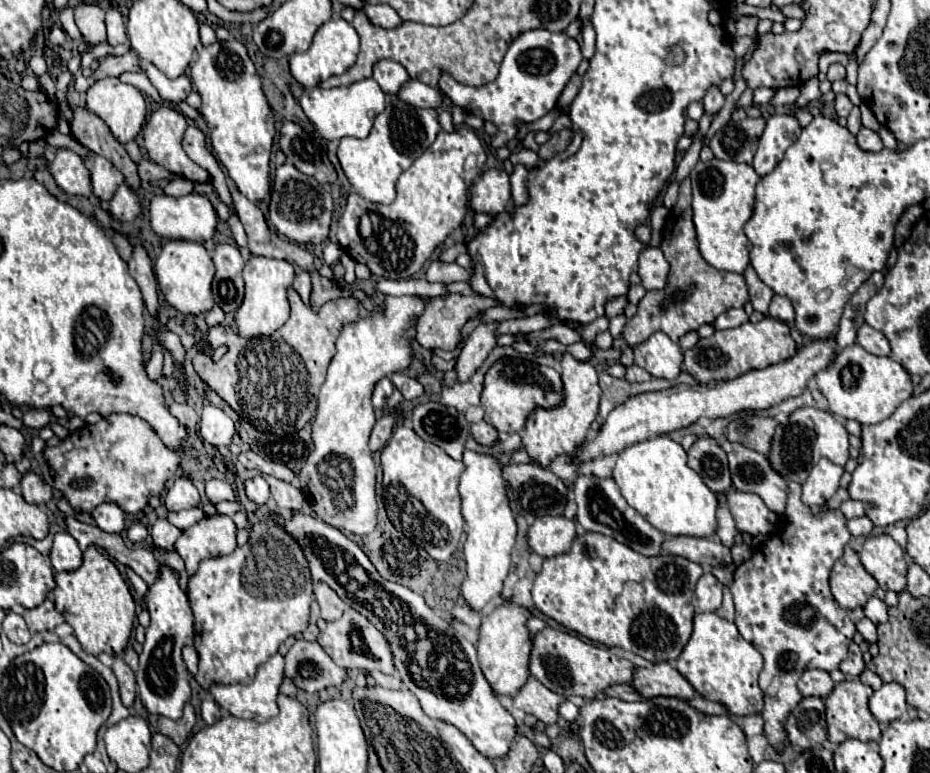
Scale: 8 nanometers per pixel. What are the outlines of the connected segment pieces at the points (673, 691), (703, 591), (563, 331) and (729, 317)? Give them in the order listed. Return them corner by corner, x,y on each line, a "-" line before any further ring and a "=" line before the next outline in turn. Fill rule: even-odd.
655,662
651,668
637,668
633,686
647,698
673,696
681,700
691,700
695,694
687,678
681,676
677,668
667,662
=
703,574
693,594
695,612
715,612
721,608
723,584
713,574
=
557,324
557,326
551,326
551,328
545,328
543,332
537,332
537,334
529,334
529,344
537,346
545,340
557,340
561,344
573,344
573,342
579,342
581,340
581,334
571,328
571,326
563,326
563,324
=
733,308
733,310
727,310
725,314
721,314
717,320
715,320
715,330
729,330
729,328
737,328
741,326
743,322
747,322
747,314
743,308

